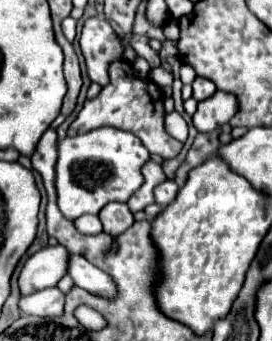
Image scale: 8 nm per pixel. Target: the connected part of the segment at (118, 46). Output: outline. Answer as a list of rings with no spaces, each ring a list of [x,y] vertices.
[[[89,18],[81,34],[81,52],[85,56],[87,74],[93,82],[105,86],[109,82],[107,68],[113,60],[123,58],[123,42],[105,18]]]

